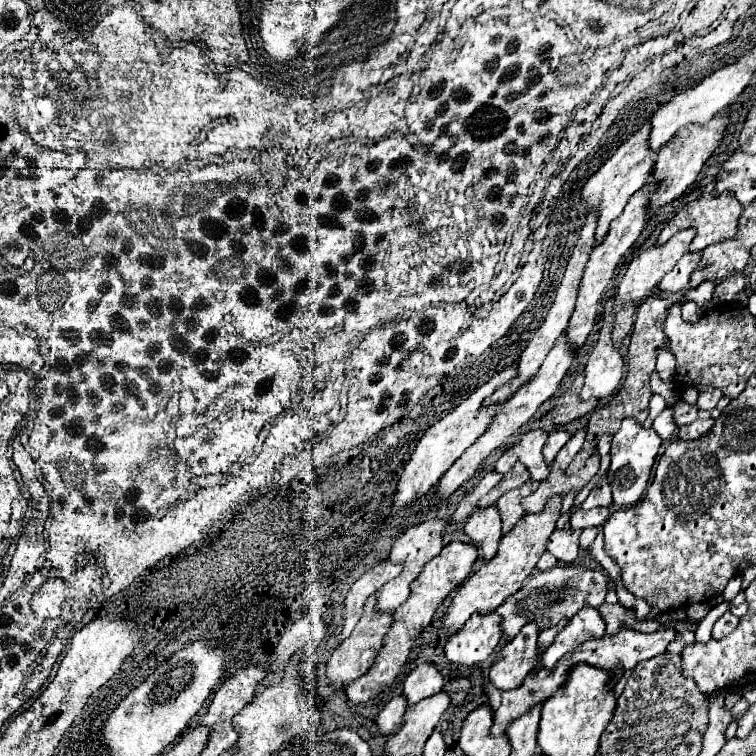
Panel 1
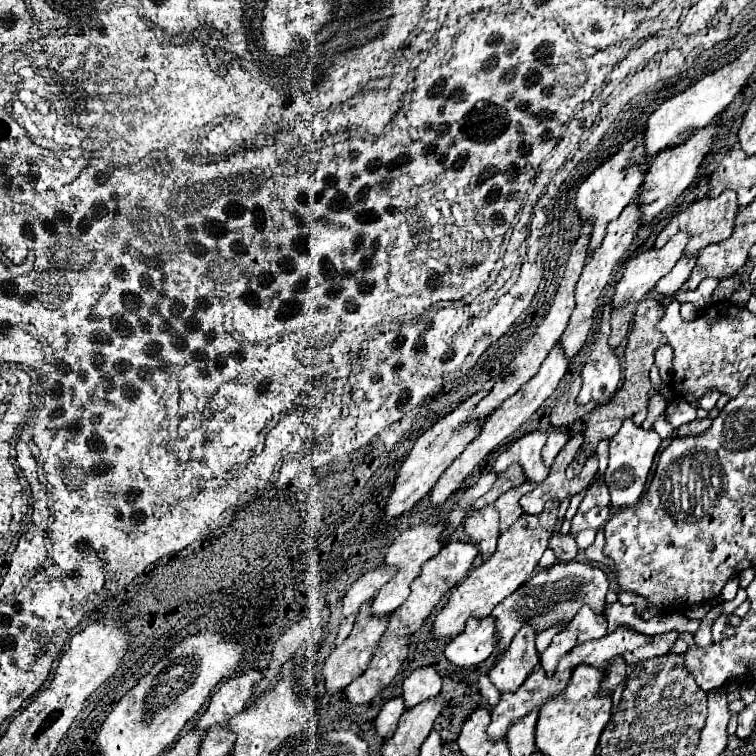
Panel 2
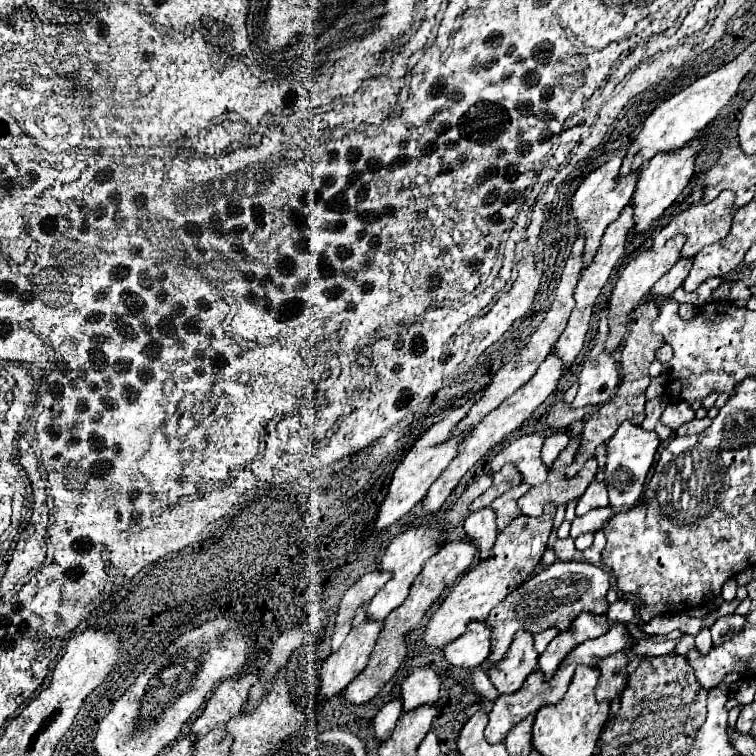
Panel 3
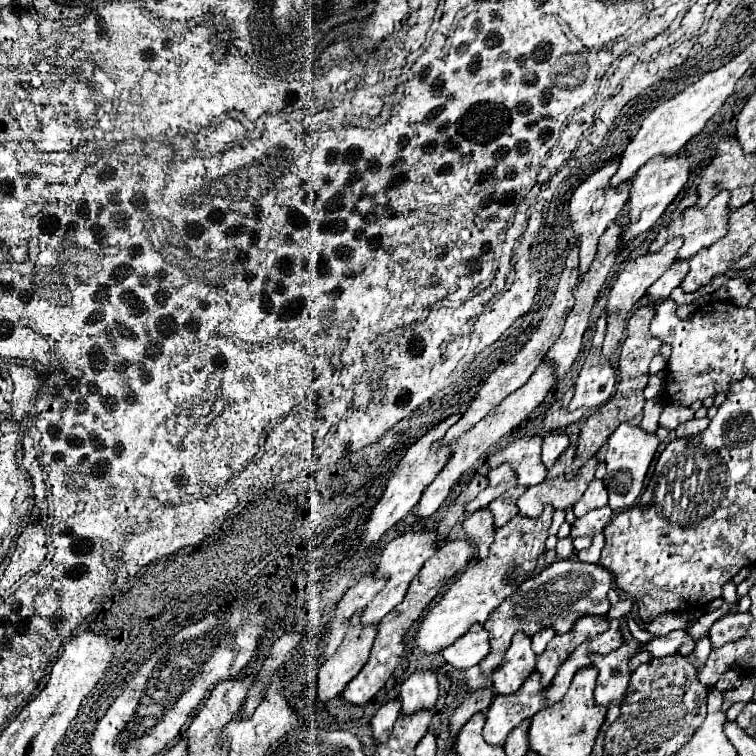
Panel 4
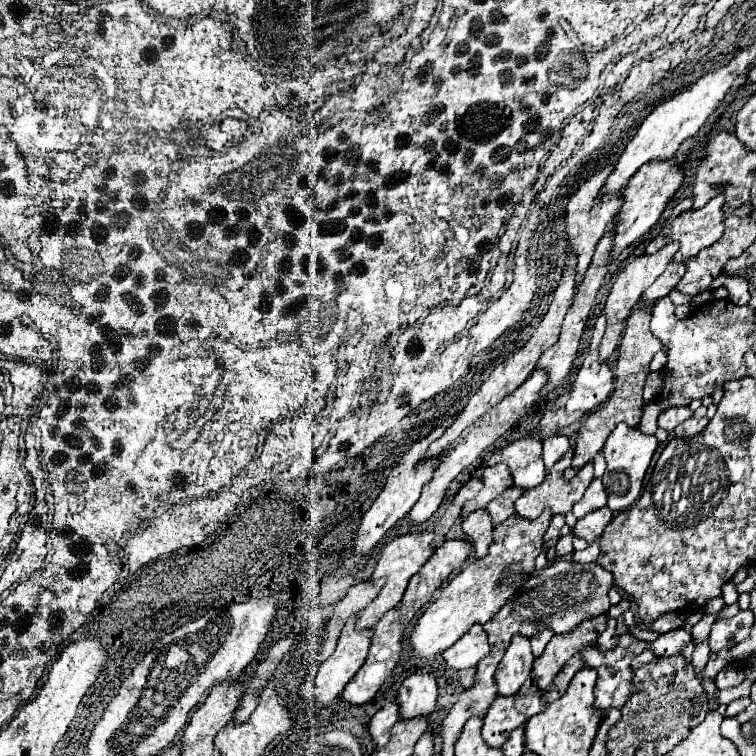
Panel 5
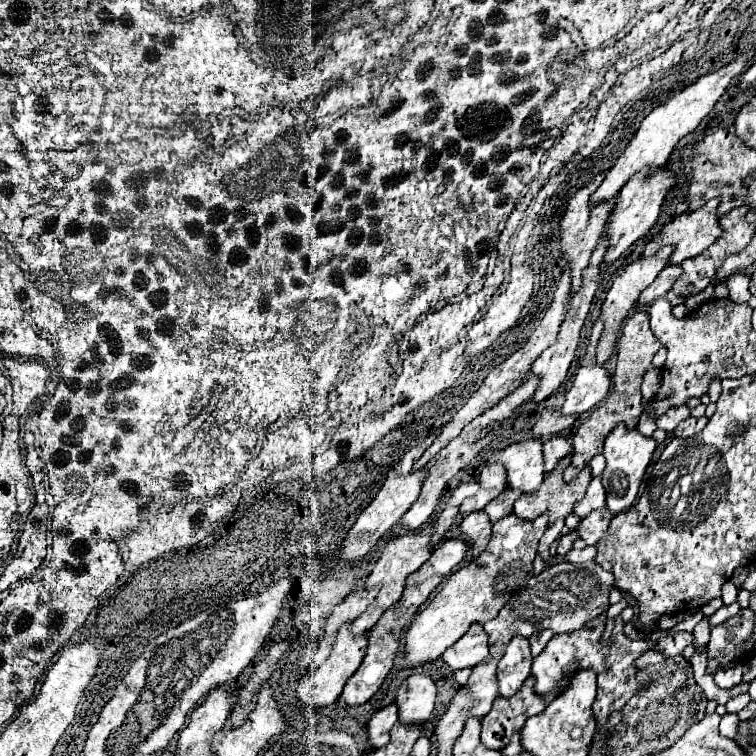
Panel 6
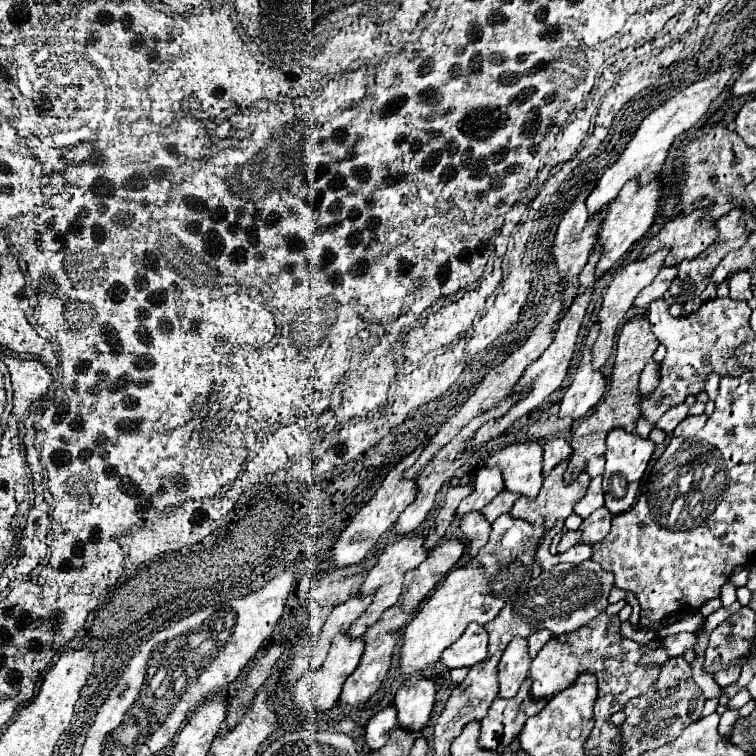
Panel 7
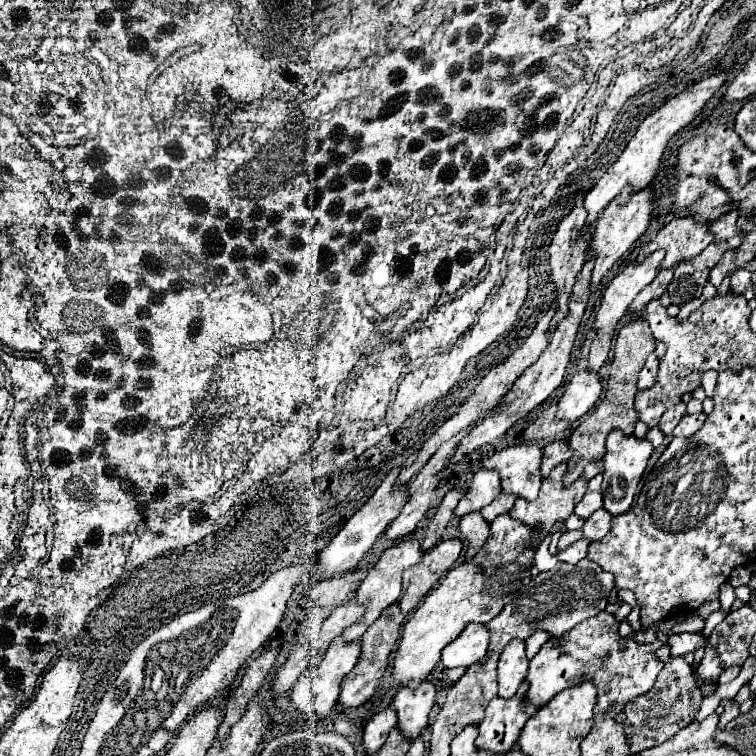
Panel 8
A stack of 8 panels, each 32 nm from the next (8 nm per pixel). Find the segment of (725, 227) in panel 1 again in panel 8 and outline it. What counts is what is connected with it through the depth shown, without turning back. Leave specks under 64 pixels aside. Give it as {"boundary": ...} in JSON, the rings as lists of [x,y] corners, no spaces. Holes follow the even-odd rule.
{"boundary":[[[690,216],[674,218],[648,242],[644,252],[652,254],[660,248],[666,250],[662,268],[672,268],[678,262],[692,260],[714,240],[714,234],[708,230],[708,226],[710,224],[698,224]]]}

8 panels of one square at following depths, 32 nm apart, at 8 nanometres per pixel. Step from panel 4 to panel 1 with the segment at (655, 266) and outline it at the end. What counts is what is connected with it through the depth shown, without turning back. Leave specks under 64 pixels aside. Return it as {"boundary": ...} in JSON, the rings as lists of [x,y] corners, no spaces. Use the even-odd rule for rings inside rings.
{"boundary":[[[688,228],[688,230],[680,230],[678,234],[674,234],[666,244],[662,246],[652,246],[648,250],[644,250],[642,254],[638,254],[630,264],[628,264],[628,270],[616,290],[616,322],[614,322],[614,330],[612,330],[612,342],[614,344],[620,344],[622,338],[632,330],[632,324],[634,324],[634,314],[636,314],[636,308],[638,308],[638,300],[644,300],[648,294],[652,294],[652,290],[660,284],[660,280],[674,268],[674,264],[688,252],[688,244],[694,240],[696,236],[696,230]]]}

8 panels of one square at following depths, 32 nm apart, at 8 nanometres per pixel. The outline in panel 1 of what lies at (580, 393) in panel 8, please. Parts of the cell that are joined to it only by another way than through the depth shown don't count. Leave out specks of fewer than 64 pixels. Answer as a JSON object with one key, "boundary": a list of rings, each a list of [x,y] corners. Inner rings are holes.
{"boundary":[[[614,300],[608,302],[608,316],[604,316],[604,326],[600,330],[600,338],[590,352],[590,360],[586,364],[586,382],[582,388],[582,400],[598,398],[608,400],[616,394],[622,374],[624,374],[624,356],[618,346],[612,344],[612,324],[614,324]]]}

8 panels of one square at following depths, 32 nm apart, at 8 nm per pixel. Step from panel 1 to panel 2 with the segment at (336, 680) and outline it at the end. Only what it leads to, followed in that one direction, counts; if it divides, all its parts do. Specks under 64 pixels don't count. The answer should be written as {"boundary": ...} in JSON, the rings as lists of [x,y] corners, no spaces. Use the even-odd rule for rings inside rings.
{"boundary":[[[372,600],[368,604],[362,606],[360,614],[358,614],[358,620],[354,624],[354,630],[350,632],[350,636],[334,648],[334,652],[328,656],[326,664],[324,664],[324,678],[326,678],[326,690],[330,692],[338,692],[338,690],[344,690],[352,680],[356,680],[360,674],[366,672],[372,656],[374,656],[374,650],[382,638],[382,632],[388,628],[388,616],[372,616]]]}

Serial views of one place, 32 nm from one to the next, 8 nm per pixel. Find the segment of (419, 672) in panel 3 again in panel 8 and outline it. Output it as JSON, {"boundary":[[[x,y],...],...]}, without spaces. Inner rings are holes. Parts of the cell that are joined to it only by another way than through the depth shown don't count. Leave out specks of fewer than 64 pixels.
{"boundary":[[[424,680],[418,688],[400,688],[394,696],[392,706],[398,712],[398,728],[414,740],[428,726],[428,714],[434,706],[436,688],[432,682]]]}

